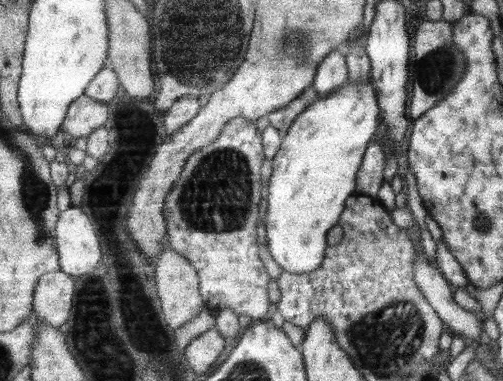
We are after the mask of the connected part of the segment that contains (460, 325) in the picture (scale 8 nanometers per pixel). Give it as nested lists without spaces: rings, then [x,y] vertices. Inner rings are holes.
[[[415,254],[412,260],[412,277],[430,307],[438,314],[445,330],[451,334],[456,333],[464,340],[478,341],[483,321],[452,300],[452,287],[425,255]]]

